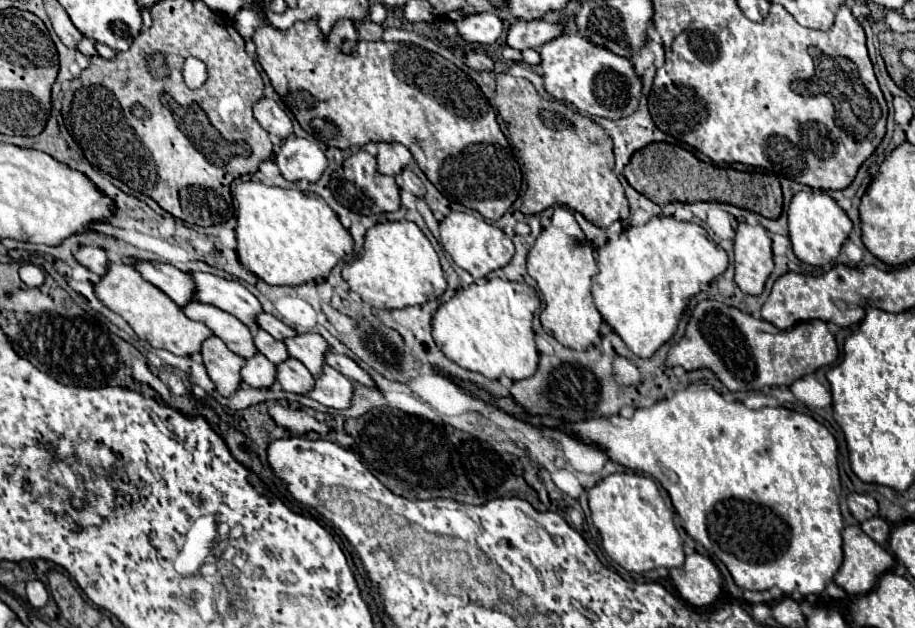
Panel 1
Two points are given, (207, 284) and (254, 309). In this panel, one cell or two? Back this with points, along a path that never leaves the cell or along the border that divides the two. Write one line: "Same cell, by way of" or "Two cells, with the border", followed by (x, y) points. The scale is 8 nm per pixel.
Same cell, by way of (207, 288), (241, 306)

